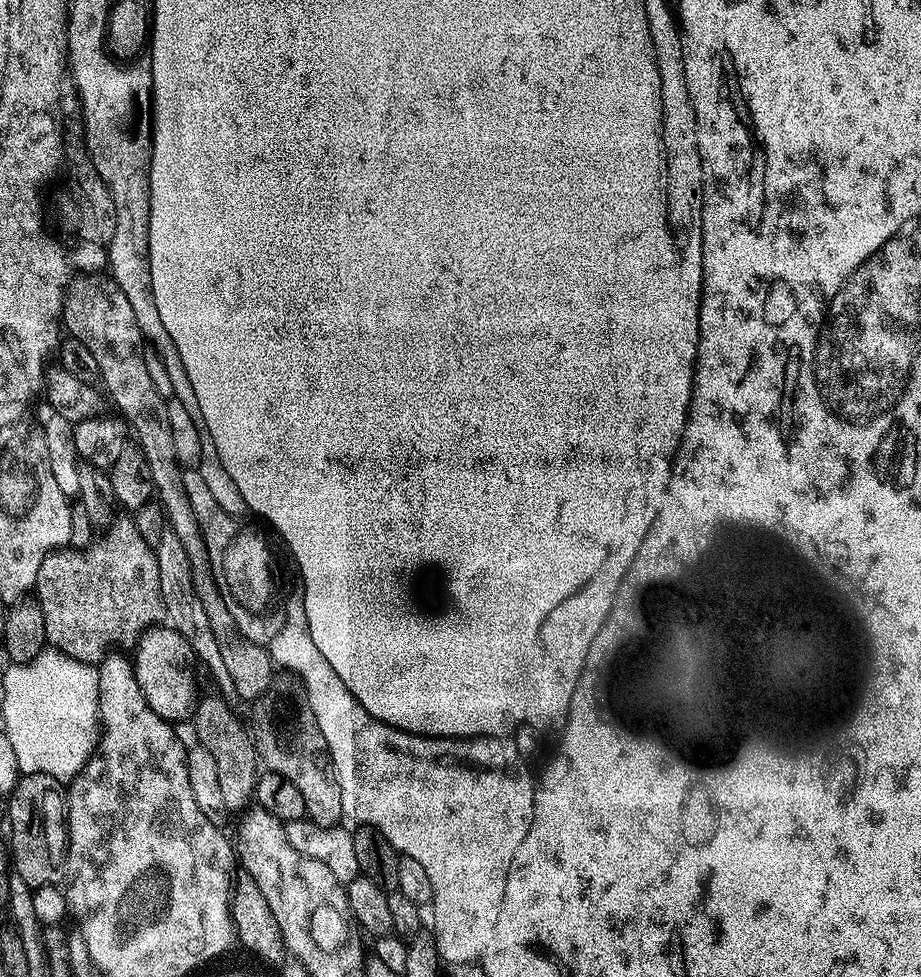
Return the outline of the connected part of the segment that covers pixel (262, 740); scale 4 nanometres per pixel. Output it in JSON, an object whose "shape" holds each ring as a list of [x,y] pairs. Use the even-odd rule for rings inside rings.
{"shape":[[[287,670],[273,675],[268,689],[257,700],[251,701],[250,708],[250,735],[259,763],[267,771],[282,774],[282,778],[298,786],[306,801],[307,819],[322,826],[339,825],[345,819],[342,790],[334,779],[326,738],[322,738],[322,730],[318,730],[314,706],[310,706],[308,691],[299,676]]]}

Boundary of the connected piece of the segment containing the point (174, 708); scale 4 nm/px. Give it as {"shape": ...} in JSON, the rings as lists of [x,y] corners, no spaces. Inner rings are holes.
{"shape":[[[159,624],[140,636],[132,656],[135,678],[146,697],[146,702],[159,717],[171,724],[189,721],[198,703],[193,666],[196,659],[188,642],[169,625]]]}

